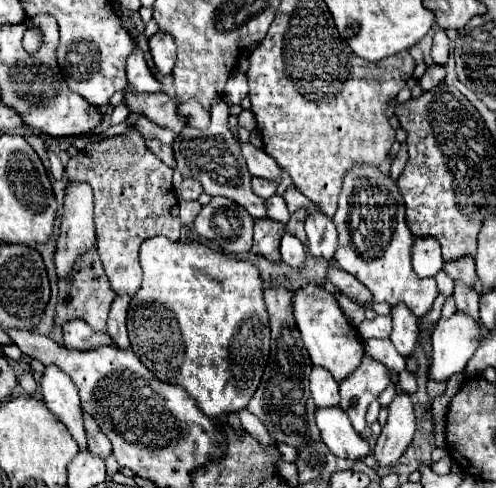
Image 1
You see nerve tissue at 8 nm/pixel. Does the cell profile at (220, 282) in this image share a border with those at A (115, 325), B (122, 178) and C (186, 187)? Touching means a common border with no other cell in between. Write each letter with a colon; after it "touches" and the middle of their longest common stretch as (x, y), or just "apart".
A: touches (126, 323)
B: touches (138, 255)
C: apart

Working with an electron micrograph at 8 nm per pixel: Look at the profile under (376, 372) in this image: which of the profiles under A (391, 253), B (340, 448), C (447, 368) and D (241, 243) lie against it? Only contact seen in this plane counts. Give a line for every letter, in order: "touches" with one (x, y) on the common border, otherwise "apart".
A: apart
B: touches (350, 421)
C: apart
D: apart

